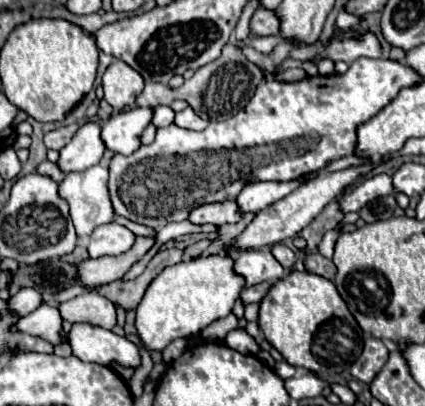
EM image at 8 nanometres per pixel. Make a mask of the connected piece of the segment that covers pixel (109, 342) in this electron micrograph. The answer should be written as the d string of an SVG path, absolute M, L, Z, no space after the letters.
M73 324L67 338L73 348L73 356L83 362L95 362L99 366L111 366L117 362L133 370L141 366L137 344L113 334L111 330L93 324Z

